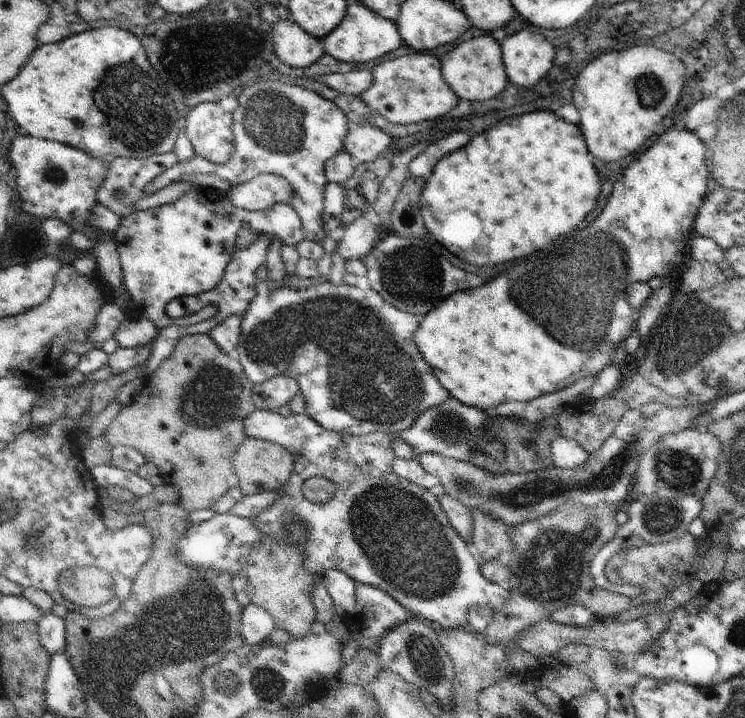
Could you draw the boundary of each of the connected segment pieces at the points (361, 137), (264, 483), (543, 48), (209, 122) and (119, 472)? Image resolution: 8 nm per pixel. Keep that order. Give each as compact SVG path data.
M370 124L351 125L344 138L343 149L357 163L370 163L385 154L392 142L392 137L380 128Z
M247 437L234 454L232 465L244 497L282 489L293 476L295 459L281 445L260 438Z
M532 31L510 36L502 42L501 50L509 86L536 86L550 72L556 58L556 48Z
M217 102L198 104L185 117L184 132L196 156L213 164L226 164L235 150L232 132L233 114L225 112Z
M110 461L92 469L91 476L100 488L118 486L128 489L138 497L146 496L153 492L153 486L148 480L140 478L136 473L114 467Z

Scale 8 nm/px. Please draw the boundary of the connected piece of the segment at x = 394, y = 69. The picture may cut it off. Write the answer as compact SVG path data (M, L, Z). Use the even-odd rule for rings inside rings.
M416 52L395 60L388 60L374 66L370 72L374 82L366 92L360 94L360 100L370 112L388 120L390 124L413 124L448 115L458 104L458 96L442 78L440 60L427 53Z

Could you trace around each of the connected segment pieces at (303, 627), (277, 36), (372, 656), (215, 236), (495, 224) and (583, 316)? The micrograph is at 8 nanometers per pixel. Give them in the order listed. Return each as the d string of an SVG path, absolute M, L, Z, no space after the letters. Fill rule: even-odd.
M286 514L281 528L288 530L286 536L275 539L265 535L254 542L245 566L248 583L244 593L251 602L268 610L276 622L276 629L286 630L292 636L289 642L304 638L316 621L316 610L312 603L312 588L318 586L320 577L308 572L304 566L302 544L308 540L310 530L297 515Z
M283 19L276 22L272 34L274 54L288 66L304 69L325 54L322 40L311 36L292 20Z
M360 648L354 655L352 662L348 665L344 664L337 678L341 682L368 688L368 685L381 670L379 655L366 648Z
M193 187L172 204L122 218L114 237L123 270L122 286L130 296L130 302L125 306L130 312L151 318L158 330L170 326L196 326L210 320L216 314L216 306L212 304L196 314L178 319L167 316L166 306L174 299L213 290L222 282L226 266L236 252L236 236L243 221L260 235L280 238L286 246L296 247L305 239L300 218L292 206L274 204L266 210L251 211L232 206L224 193L206 188Z
M534 112L534 114L524 114L520 118L506 118L500 124L496 124L490 132L474 136L474 140L470 140L470 144L466 148L456 150L438 162L432 175L426 180L424 191L420 196L421 216L429 235L460 260L476 264L476 266L496 266L502 262L518 260L520 256L528 256L528 254L544 248L546 244L554 242L558 236L568 234L594 210L598 194L600 194L600 178L598 178L598 170L592 164L592 160L594 158L588 151L584 134L579 125L568 124L562 118L554 116L552 112Z
M686 128L668 130L670 132L661 129L648 150L638 160L634 160L626 169L622 170L622 176L616 180L614 192L610 194L606 208L586 230L578 228L578 232L574 232L574 236L562 236L562 240L558 240L558 244L550 244L550 248L546 248L546 252L542 252L542 256L534 256L534 260L522 260L522 264L510 268L508 272L498 274L496 278L492 278L488 284L484 284L480 288L453 293L442 300L436 308L432 308L423 318L420 318L418 329L414 332L414 342L418 346L418 351L426 358L426 363L432 368L436 379L451 397L456 398L461 404L486 411L496 408L504 402L530 402L542 395L564 390L572 386L574 382L594 376L594 374L598 375L609 367L618 346L622 346L622 342L625 342L635 328L637 313L628 304L628 292L626 292L628 284L648 283L652 276L668 277L674 270L680 269L680 264L686 264L689 261L694 220L704 203L704 196L709 193L708 175L710 172L708 172L705 162L707 147L704 142L696 136L694 131L686 130Z

